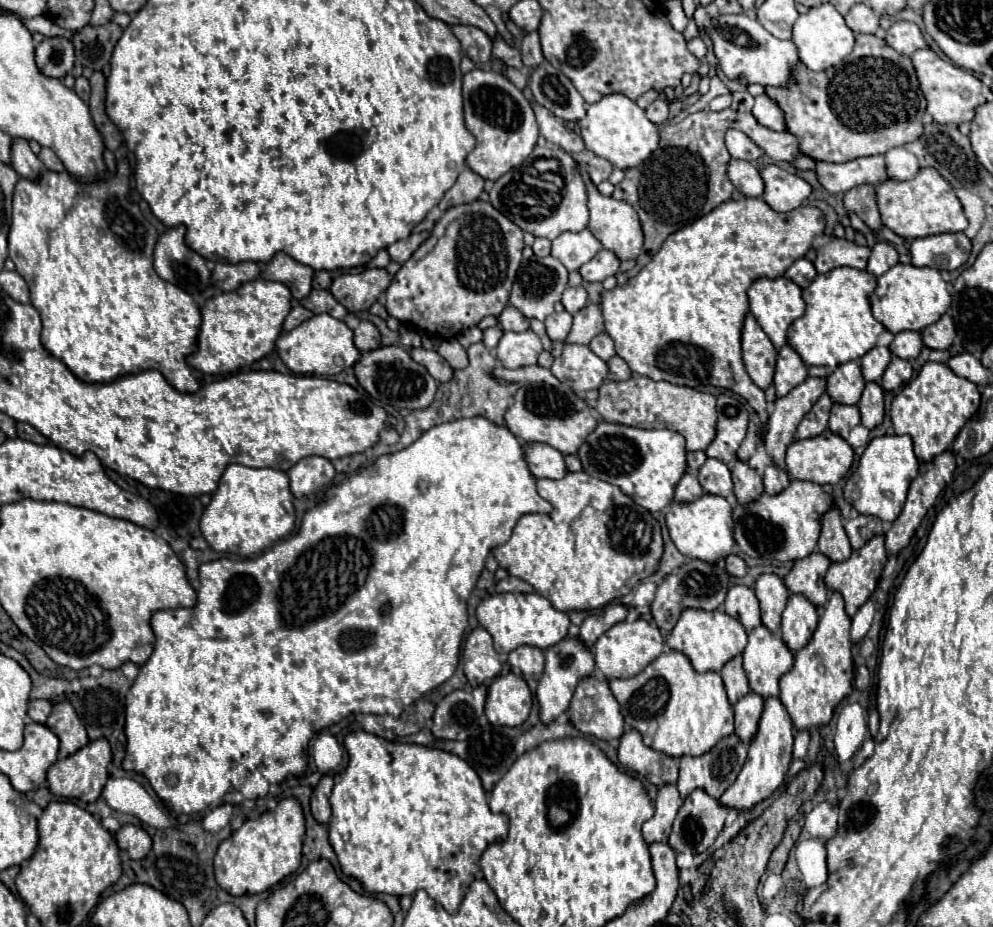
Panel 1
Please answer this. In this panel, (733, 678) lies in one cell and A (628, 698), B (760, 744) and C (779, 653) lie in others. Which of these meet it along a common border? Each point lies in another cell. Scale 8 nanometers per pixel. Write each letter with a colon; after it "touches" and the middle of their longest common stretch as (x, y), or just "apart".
A: touches (725, 689)
B: apart
C: touches (745, 672)

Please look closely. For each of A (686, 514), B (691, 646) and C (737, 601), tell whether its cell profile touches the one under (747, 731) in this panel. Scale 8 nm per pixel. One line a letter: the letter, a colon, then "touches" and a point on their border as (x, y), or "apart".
A: apart
B: apart
C: apart

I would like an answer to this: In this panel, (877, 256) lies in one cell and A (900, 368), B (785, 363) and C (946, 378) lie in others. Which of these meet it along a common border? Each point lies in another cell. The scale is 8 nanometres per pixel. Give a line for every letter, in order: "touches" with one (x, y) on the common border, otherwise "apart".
A: apart
B: apart
C: apart

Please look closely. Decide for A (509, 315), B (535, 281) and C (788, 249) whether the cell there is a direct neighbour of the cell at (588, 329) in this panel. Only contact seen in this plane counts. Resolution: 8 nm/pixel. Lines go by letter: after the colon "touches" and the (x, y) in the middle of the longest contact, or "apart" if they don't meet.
A: apart
B: apart
C: touches (602, 317)

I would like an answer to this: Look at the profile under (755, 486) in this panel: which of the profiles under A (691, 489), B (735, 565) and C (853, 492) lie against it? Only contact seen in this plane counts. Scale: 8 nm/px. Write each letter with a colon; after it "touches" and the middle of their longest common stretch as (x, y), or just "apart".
A: apart
B: apart
C: apart

